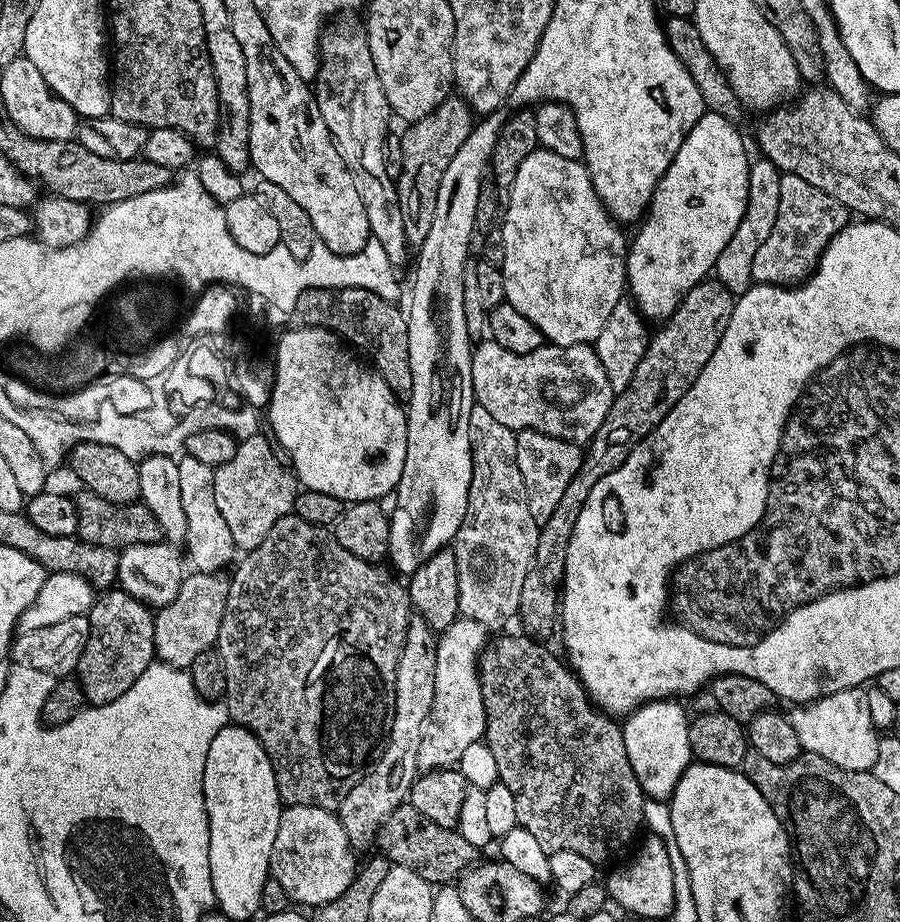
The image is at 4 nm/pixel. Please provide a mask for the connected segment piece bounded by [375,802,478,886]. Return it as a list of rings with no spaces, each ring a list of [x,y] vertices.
[[[405,802],[380,827],[376,836],[375,847],[385,860],[398,866],[415,868],[421,878],[433,886],[448,886],[464,875],[478,860],[478,850],[466,840],[456,828],[438,826],[438,822],[430,822],[418,810],[414,810],[411,802]]]

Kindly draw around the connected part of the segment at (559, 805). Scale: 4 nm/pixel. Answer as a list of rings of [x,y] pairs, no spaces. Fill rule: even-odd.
[[[527,635],[500,636],[491,641],[480,653],[480,685],[484,691],[484,709],[488,715],[488,724],[484,727],[485,744],[494,754],[498,766],[499,783],[505,784],[514,794],[516,803],[516,819],[519,827],[530,830],[534,839],[542,850],[557,852],[558,850],[574,850],[574,854],[582,854],[582,858],[590,858],[590,862],[597,866],[603,866],[611,856],[616,856],[632,839],[637,839],[636,831],[641,830],[644,824],[644,804],[646,797],[638,778],[634,774],[634,766],[630,766],[630,757],[626,755],[626,742],[624,741],[624,729],[608,713],[600,711],[592,703],[588,691],[580,683],[580,677],[572,671],[571,667],[563,659],[560,660],[547,647],[547,643]]]

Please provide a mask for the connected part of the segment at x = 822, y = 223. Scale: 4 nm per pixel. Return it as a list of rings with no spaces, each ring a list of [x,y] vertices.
[[[784,174],[780,181],[778,218],[774,218],[770,235],[754,254],[752,279],[758,284],[795,286],[812,275],[828,243],[850,222],[850,213],[842,202],[838,202],[838,198],[830,198],[826,190],[810,186],[810,182],[805,182],[803,178]]]

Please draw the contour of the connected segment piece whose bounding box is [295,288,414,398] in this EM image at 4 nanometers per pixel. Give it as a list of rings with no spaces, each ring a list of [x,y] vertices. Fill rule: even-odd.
[[[311,288],[298,294],[300,304],[300,321],[295,324],[297,328],[326,328],[334,330],[341,338],[347,336],[361,336],[368,340],[368,352],[372,355],[371,363],[380,373],[390,390],[398,398],[407,398],[412,395],[414,374],[410,370],[410,338],[408,337],[408,322],[403,311],[396,309],[397,305],[391,300],[382,298],[370,290],[361,288]]]

